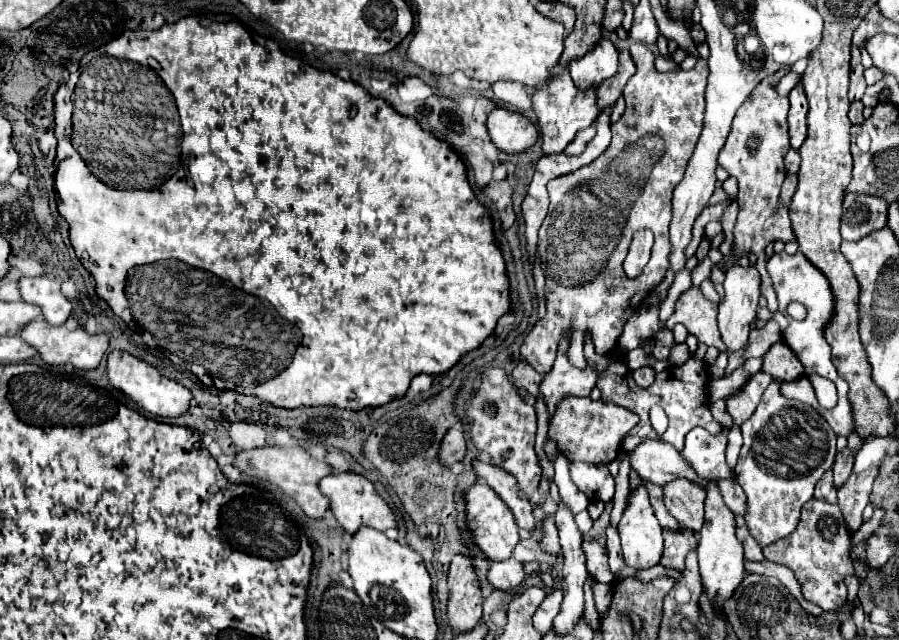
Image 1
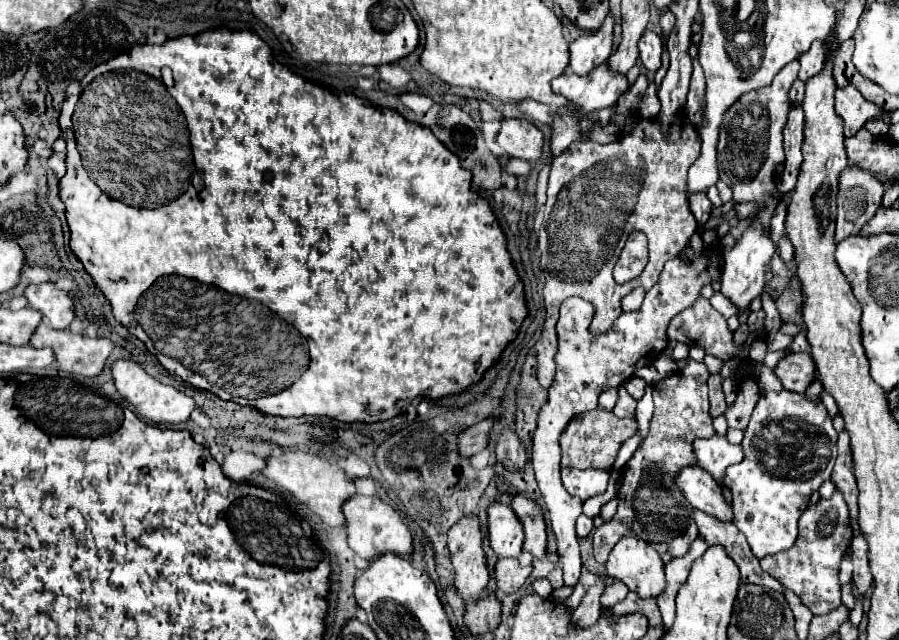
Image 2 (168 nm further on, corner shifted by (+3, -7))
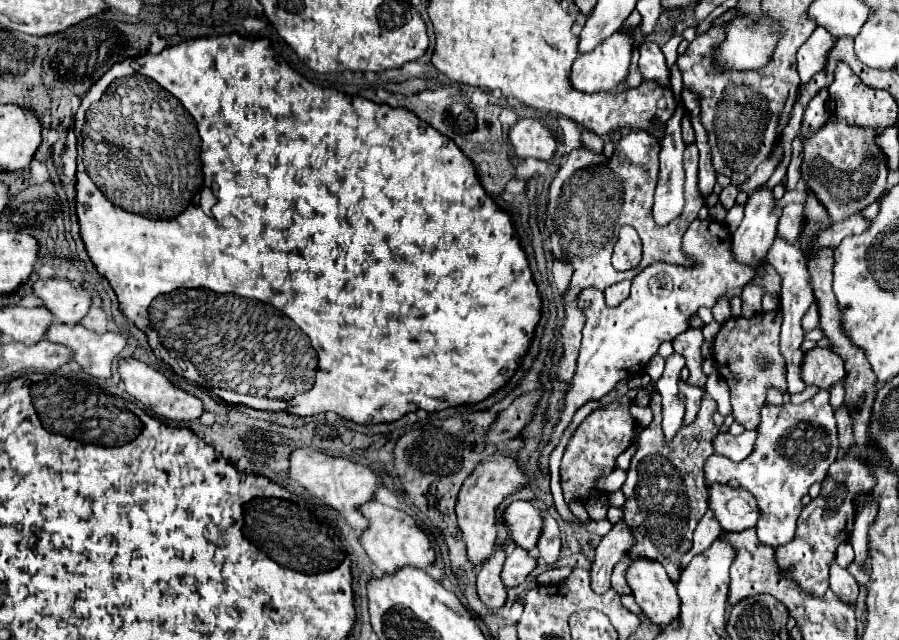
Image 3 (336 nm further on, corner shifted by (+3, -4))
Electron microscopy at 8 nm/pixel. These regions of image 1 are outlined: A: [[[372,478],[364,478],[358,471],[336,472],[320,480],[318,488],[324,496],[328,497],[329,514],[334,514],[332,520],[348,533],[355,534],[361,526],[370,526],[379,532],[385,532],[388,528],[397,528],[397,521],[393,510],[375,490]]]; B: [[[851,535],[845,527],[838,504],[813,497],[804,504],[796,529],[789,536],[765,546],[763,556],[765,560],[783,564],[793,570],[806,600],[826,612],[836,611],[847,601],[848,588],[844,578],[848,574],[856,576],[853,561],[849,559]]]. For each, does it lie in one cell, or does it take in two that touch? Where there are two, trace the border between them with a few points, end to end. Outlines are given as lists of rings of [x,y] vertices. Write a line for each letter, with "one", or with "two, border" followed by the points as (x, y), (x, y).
A: one
B: one

